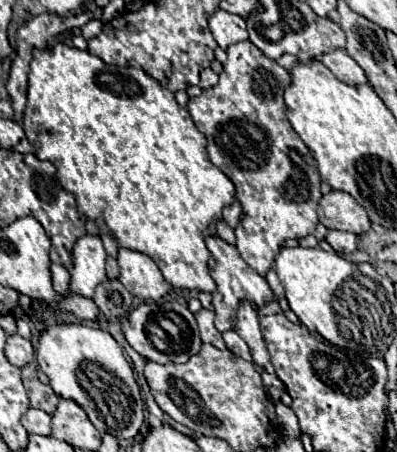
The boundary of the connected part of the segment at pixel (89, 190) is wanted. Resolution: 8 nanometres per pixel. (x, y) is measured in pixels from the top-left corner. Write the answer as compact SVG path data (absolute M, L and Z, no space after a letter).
M56 43L50 49L34 49L32 55L34 55L34 59L32 59L30 73L28 73L28 103L26 103L26 109L24 109L24 133L34 147L34 155L42 161L54 163L56 177L58 177L60 185L76 197L80 214L91 219L92 211L101 211L101 217L106 221L106 225L110 229L110 235L116 239L116 243L120 247L134 249L134 251L140 251L140 253L146 253L148 257L152 257L154 263L160 267L164 279L168 283L172 283L174 287L188 289L188 291L208 291L208 293L212 293L216 289L216 285L214 285L214 281L208 273L210 251L206 249L204 239L208 235L216 233L216 223L222 219L222 207L226 207L234 201L234 183L218 167L214 167L212 161L208 159L206 137L196 129L194 121L190 119L188 109L180 107L174 99L174 93L168 91L158 81L154 81L142 69L106 65L100 57L96 57L88 51L80 51L76 47L68 47L64 43Z

